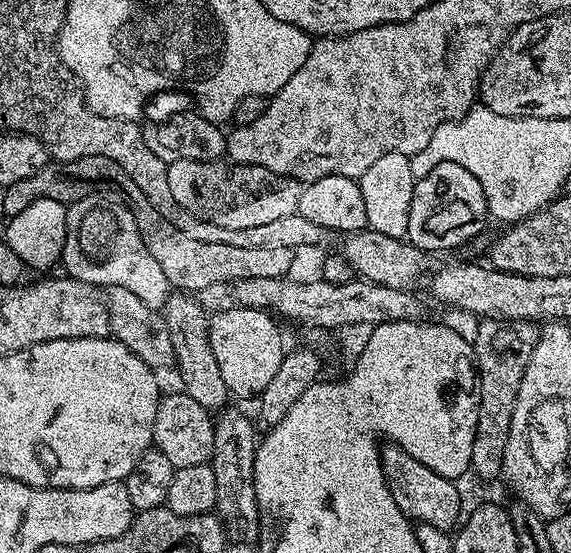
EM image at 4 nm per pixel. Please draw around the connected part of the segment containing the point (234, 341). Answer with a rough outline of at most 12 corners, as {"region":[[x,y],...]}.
{"region":[[230,307],[231,396],[257,398],[286,351],[263,308]]}

